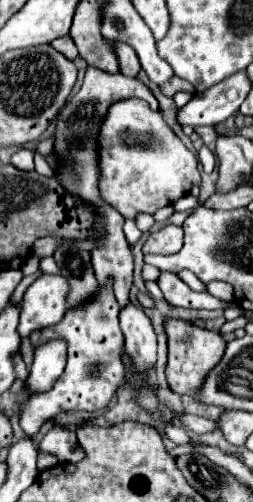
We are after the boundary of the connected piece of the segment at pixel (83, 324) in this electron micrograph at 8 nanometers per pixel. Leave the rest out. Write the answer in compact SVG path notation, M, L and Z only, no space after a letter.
M108 282L108 286L102 286L96 298L92 298L88 304L84 304L78 310L68 310L60 324L38 330L30 336L34 346L40 346L52 338L64 338L68 344L68 364L64 374L54 384L54 388L48 392L30 394L20 404L20 428L30 438L36 438L42 424L60 412L102 410L110 402L118 386L126 382L128 368L120 360L120 352L124 350L124 334L120 332L120 326L118 326L118 312L120 312L120 306Z

